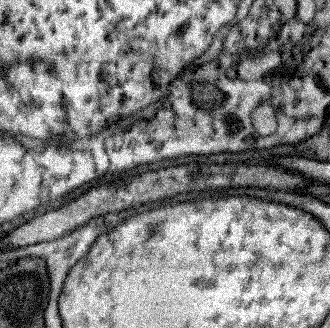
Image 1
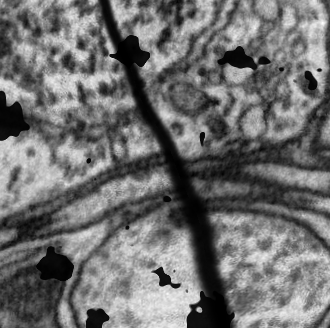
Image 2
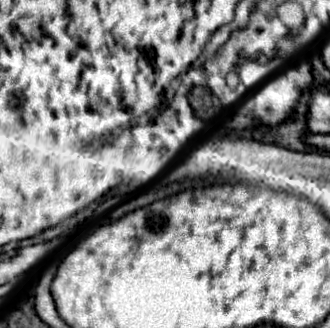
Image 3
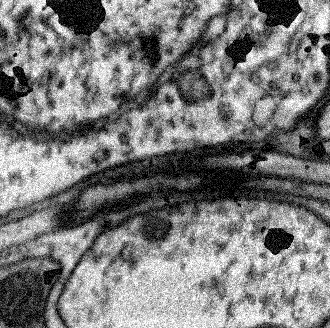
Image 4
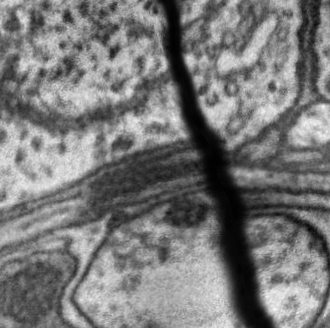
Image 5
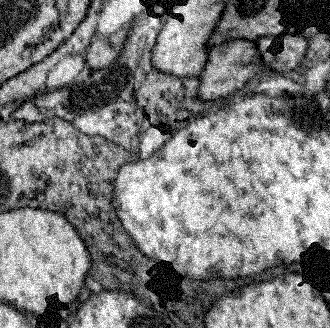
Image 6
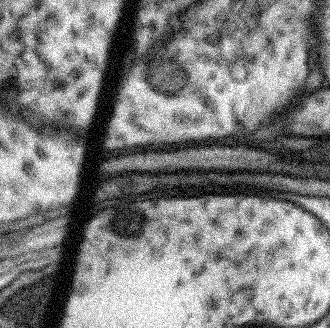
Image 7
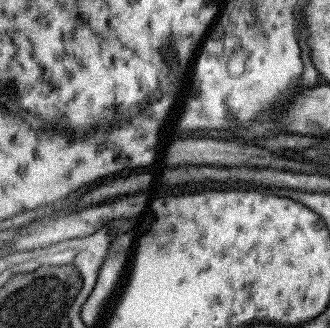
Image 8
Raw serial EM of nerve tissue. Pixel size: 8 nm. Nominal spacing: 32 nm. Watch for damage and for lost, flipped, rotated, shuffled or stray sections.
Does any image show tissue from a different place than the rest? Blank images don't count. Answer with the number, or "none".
6

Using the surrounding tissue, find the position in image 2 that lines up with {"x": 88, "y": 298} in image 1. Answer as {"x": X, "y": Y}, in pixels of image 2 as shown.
{"x": 102, "y": 291}

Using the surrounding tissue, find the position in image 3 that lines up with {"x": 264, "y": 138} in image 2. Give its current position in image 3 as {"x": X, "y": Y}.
{"x": 256, "y": 119}

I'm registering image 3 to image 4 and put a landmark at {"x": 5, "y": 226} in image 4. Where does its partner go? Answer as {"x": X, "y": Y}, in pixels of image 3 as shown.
{"x": 31, "y": 246}

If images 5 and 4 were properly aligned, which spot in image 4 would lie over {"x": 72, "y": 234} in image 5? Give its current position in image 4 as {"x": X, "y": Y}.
{"x": 59, "y": 240}

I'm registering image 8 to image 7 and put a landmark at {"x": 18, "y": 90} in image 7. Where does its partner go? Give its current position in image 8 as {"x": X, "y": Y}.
{"x": 17, "y": 93}

